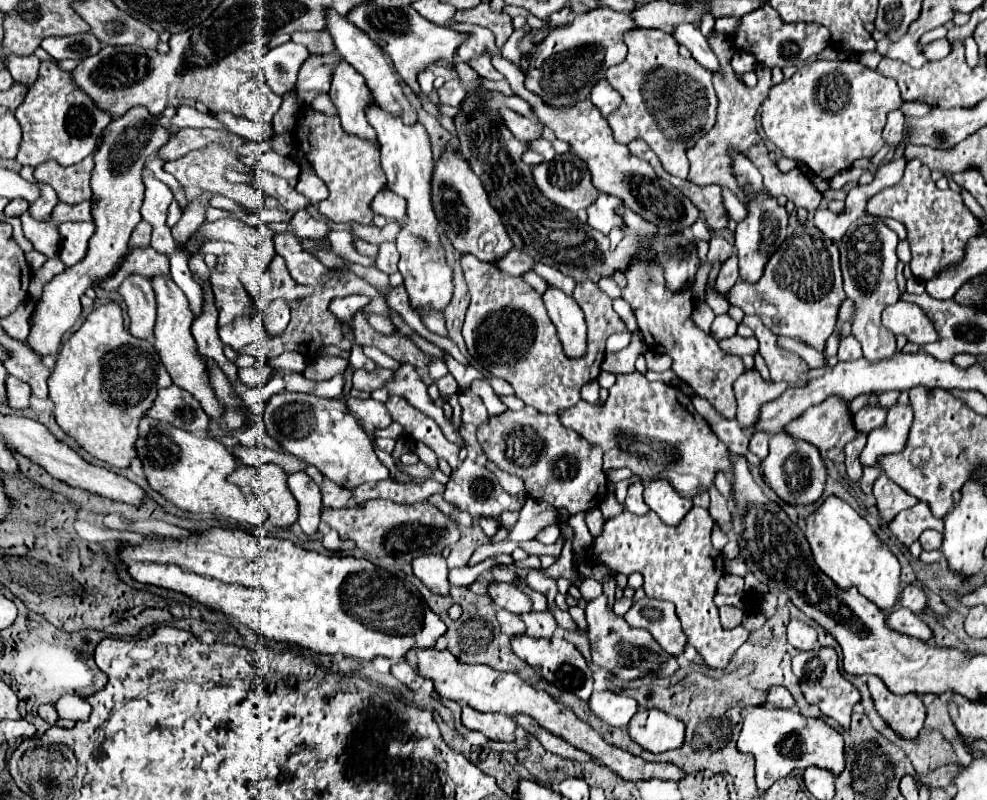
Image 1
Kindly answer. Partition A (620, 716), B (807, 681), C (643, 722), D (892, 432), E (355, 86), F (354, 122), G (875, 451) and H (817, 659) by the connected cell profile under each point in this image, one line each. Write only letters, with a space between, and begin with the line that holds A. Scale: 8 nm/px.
A
B H
C
D G
E F

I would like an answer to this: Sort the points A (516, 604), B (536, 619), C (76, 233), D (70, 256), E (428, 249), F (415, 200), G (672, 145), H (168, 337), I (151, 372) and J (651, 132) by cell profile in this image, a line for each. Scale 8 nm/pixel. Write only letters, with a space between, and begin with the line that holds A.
A
B
C D
E F
G J
H
I

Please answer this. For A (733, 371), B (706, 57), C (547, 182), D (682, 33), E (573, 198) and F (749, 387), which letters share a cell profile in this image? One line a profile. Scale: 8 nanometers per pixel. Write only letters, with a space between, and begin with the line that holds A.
A
B D
C E
F

